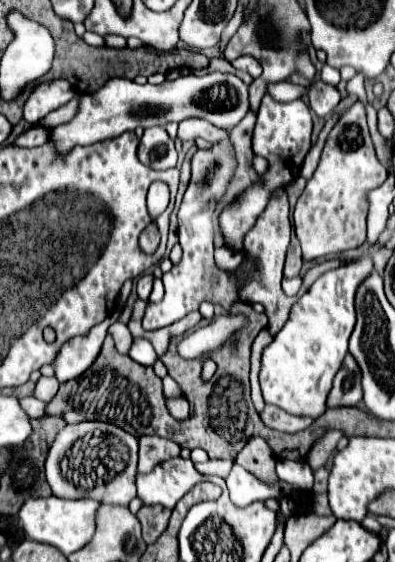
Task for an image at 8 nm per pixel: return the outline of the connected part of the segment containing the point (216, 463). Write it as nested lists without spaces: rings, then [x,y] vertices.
[[[209,460],[207,464],[195,464],[195,468],[201,474],[217,474],[217,476],[225,478],[229,474],[233,464],[233,460]]]

